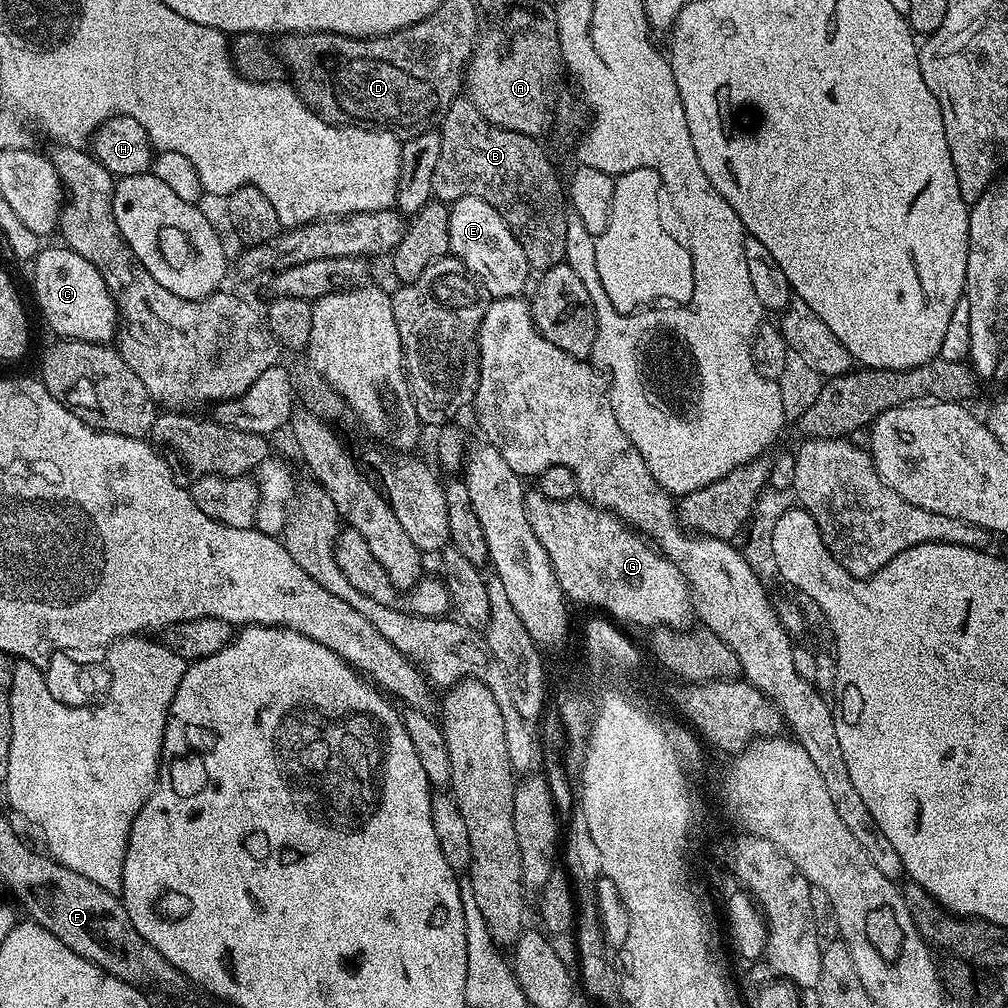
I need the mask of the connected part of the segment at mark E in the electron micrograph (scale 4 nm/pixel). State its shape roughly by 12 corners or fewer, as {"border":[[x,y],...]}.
{"border":[[477,196],[451,201],[451,255],[489,297],[529,287],[526,254]]}

